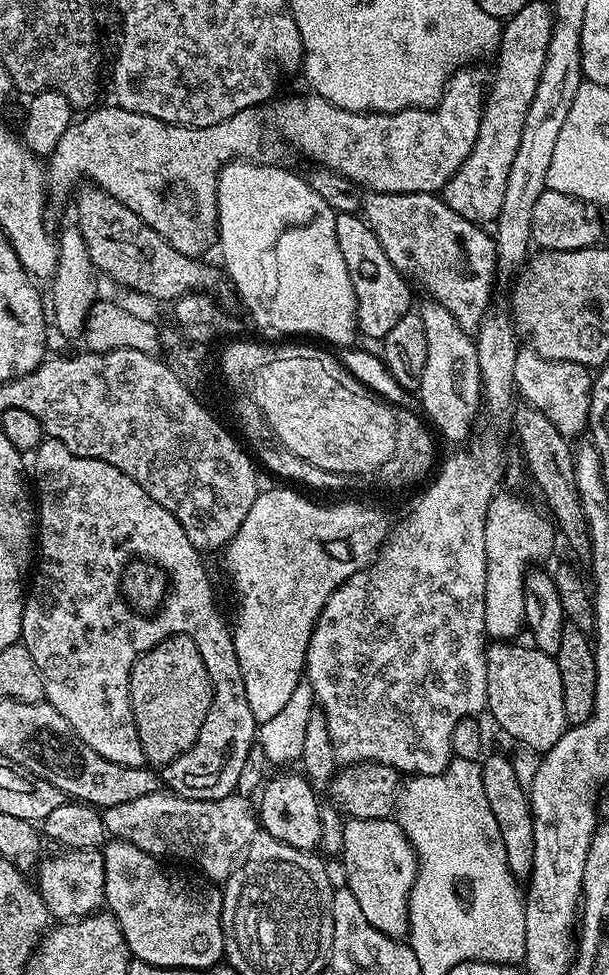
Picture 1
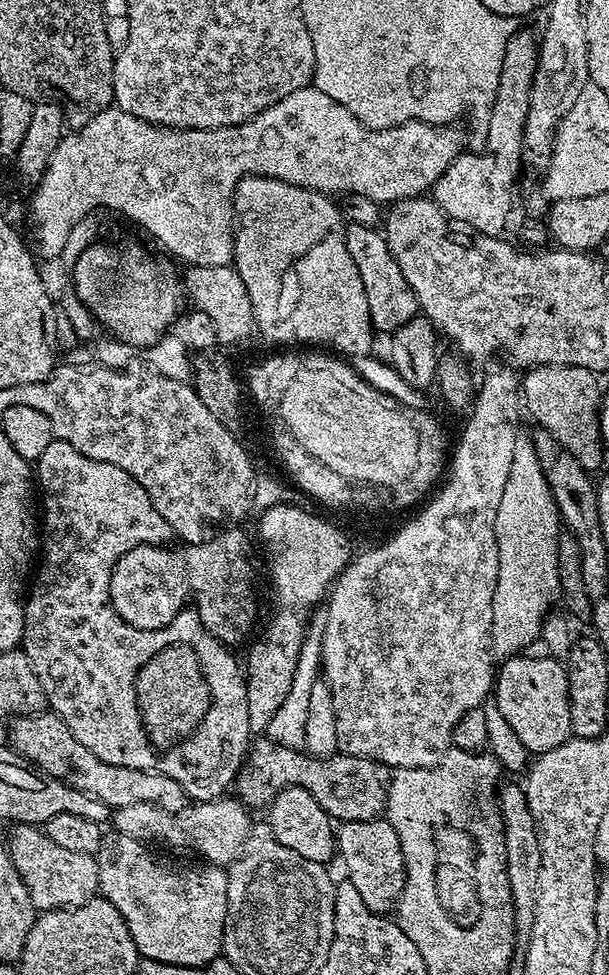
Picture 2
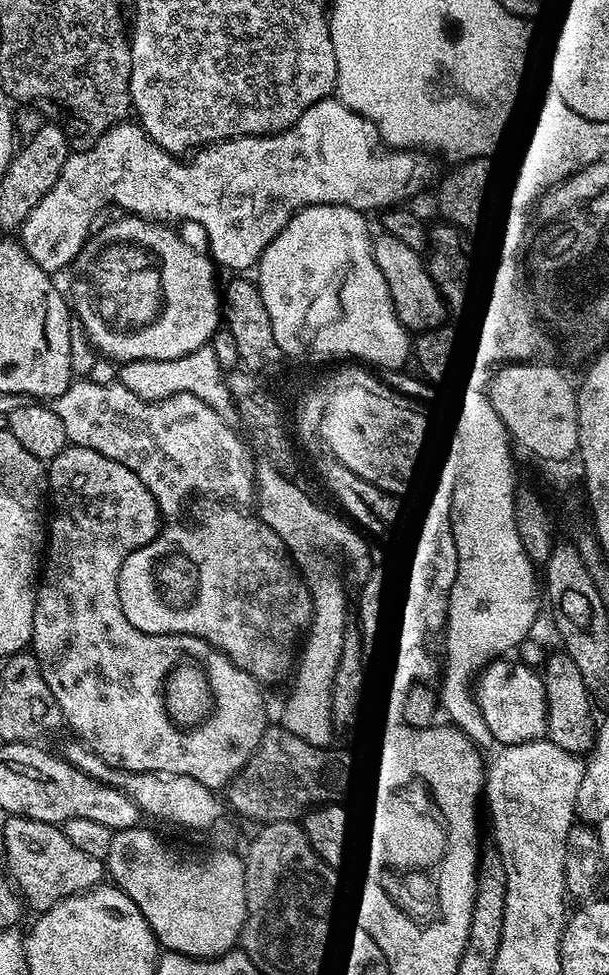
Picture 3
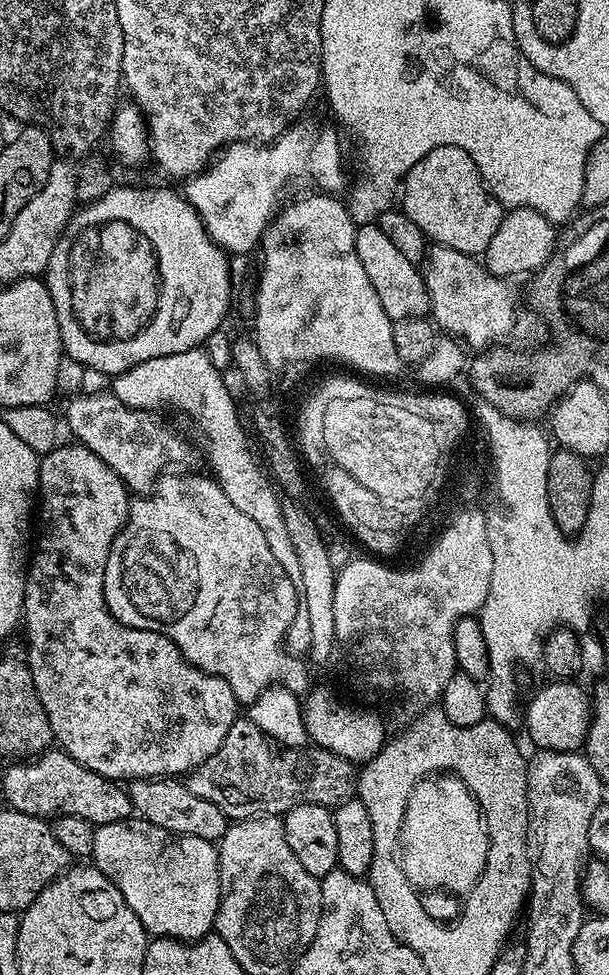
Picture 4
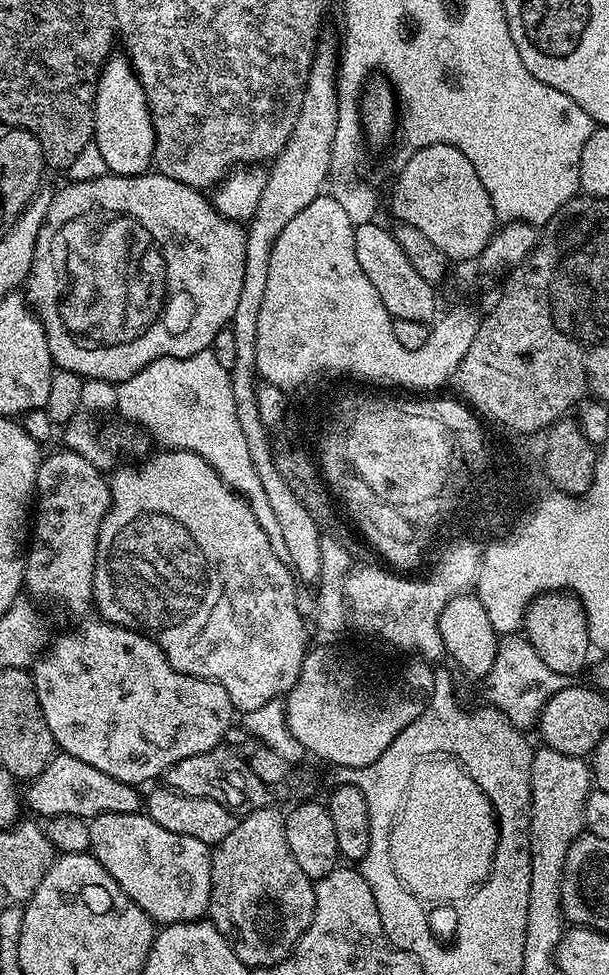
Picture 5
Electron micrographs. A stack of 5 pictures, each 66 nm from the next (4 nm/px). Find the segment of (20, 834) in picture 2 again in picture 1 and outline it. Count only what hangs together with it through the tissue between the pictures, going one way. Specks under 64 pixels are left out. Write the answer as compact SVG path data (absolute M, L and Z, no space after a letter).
M91 848L81 852L64 850L59 854L61 856L52 856L49 860L41 859L34 872L35 887L46 902L49 913L57 921L71 922L101 911L105 907L104 887L106 886L103 851Z

